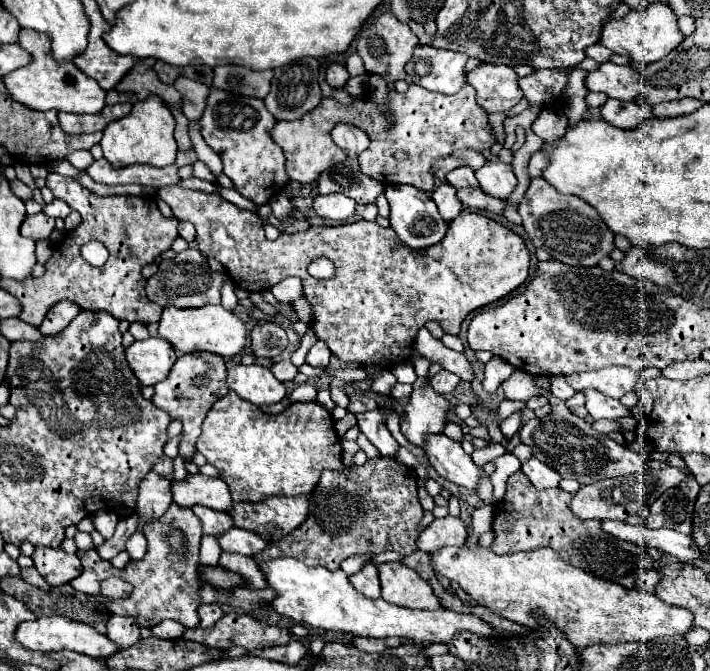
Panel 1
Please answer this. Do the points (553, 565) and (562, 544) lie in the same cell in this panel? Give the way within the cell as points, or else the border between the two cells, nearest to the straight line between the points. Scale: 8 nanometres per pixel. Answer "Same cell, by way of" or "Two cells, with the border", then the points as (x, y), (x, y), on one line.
Two cells, with the border (516, 554), (517, 552), (528, 552), (539, 548), (550, 548), (557, 552), (567, 564), (580, 568), (592, 576)

